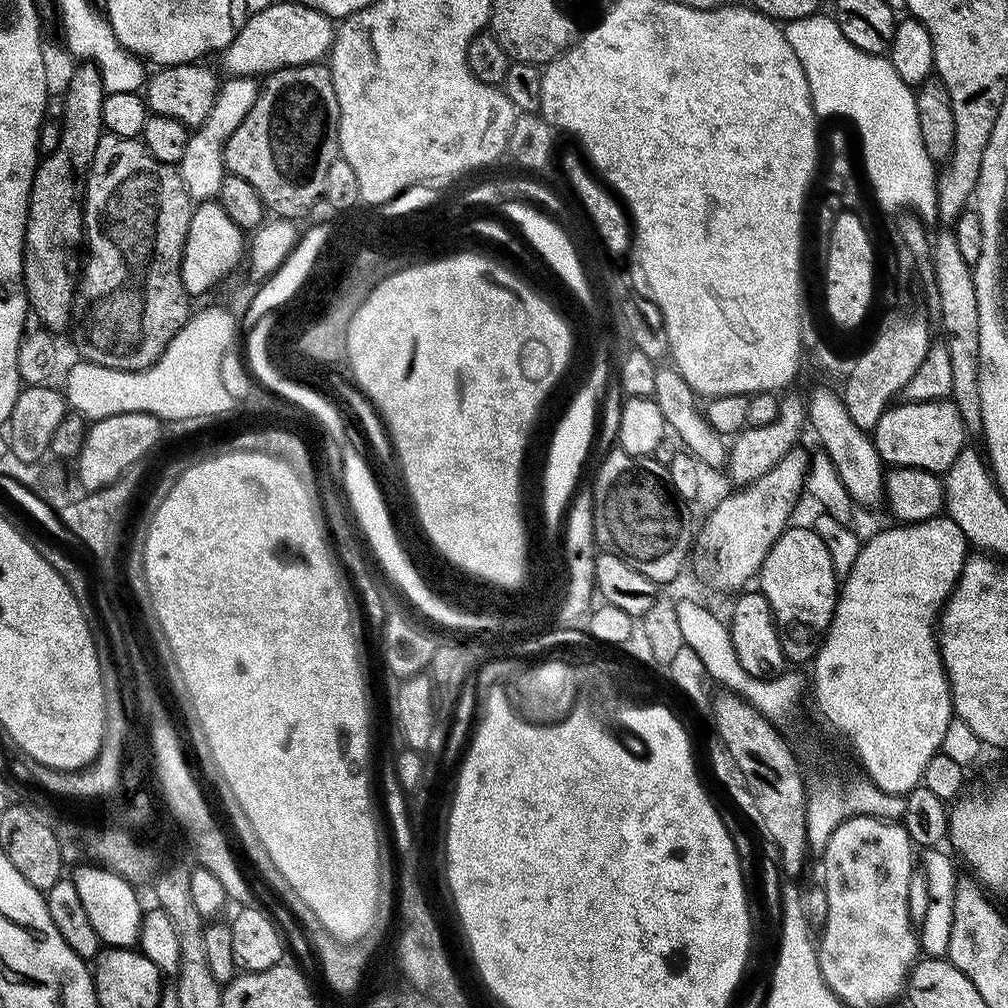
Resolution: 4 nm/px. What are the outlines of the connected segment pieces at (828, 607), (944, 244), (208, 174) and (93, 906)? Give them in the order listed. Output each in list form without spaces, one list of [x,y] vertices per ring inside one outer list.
[[[815,527],[785,528],[760,567],[758,588],[772,607],[785,659],[791,663],[811,661],[828,632],[838,595],[830,550],[826,550],[826,542],[818,538]]]
[[[948,230],[934,240],[934,251],[931,253],[934,266],[934,275],[938,282],[938,309],[942,318],[940,324],[944,327],[942,339],[947,344],[950,352],[951,377],[953,390],[950,397],[952,404],[958,410],[965,429],[969,433],[983,433],[982,422],[982,390],[978,386],[978,326],[982,319],[982,303],[974,290],[972,277],[973,265],[962,258],[958,250],[955,231]]]
[[[232,76],[219,85],[216,100],[212,103],[210,114],[189,135],[186,154],[182,154],[178,171],[184,186],[188,189],[193,201],[199,202],[219,197],[220,183],[224,181],[226,169],[224,166],[224,143],[238,130],[242,118],[250,114],[250,106],[254,106],[258,84],[251,76]]]
[[[88,866],[73,867],[70,879],[74,882],[74,890],[78,890],[78,898],[82,898],[82,907],[90,918],[94,934],[101,945],[131,949],[139,941],[142,919],[142,907],[136,901],[137,889],[106,867],[84,867]]]

